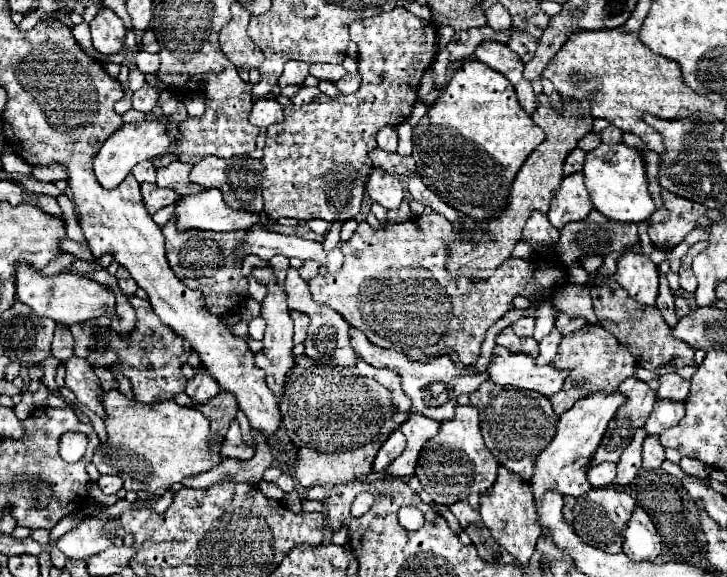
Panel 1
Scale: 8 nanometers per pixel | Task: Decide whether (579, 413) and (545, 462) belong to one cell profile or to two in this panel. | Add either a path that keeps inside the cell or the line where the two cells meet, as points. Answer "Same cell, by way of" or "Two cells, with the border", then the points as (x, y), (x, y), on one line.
Same cell, by way of (573, 441)

